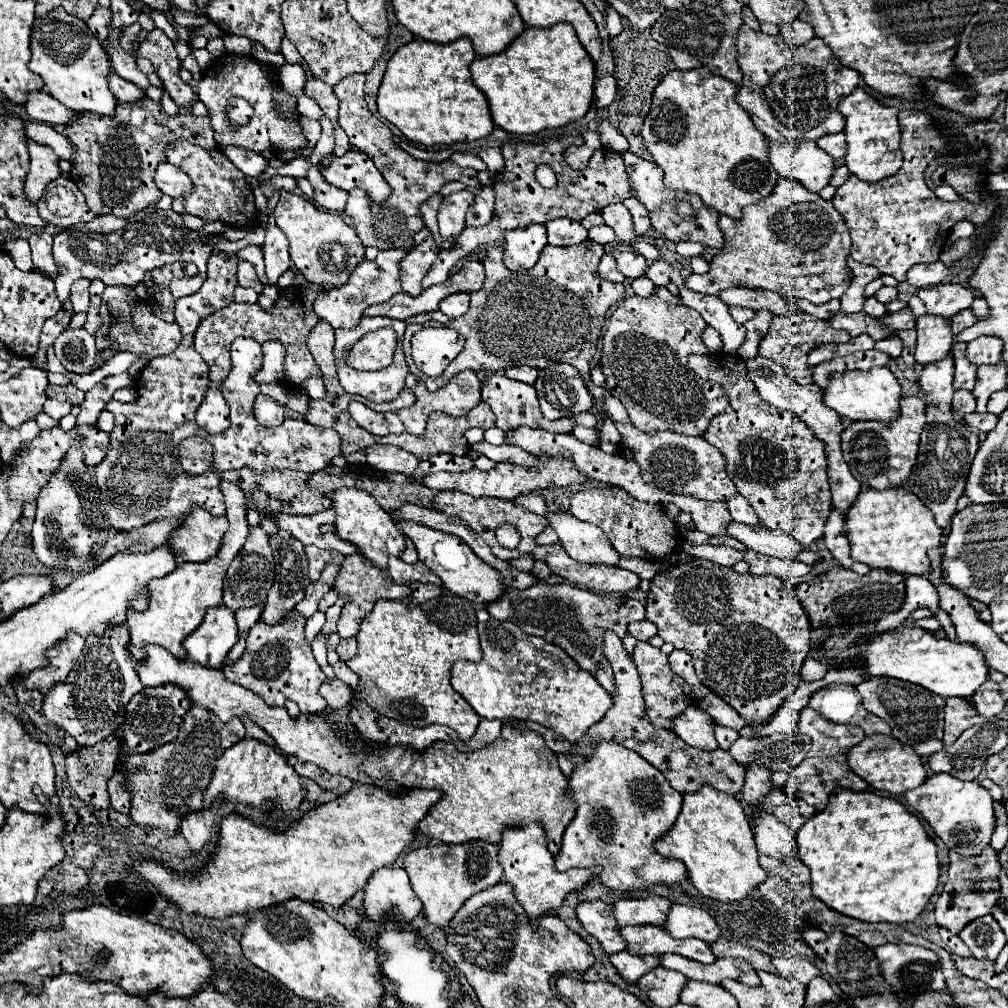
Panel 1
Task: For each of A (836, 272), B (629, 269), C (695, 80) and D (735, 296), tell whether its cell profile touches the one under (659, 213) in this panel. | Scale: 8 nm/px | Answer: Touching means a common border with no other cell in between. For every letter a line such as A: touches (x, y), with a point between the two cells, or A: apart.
A: touches (721, 232)
B: apart
C: touches (683, 191)
D: apart

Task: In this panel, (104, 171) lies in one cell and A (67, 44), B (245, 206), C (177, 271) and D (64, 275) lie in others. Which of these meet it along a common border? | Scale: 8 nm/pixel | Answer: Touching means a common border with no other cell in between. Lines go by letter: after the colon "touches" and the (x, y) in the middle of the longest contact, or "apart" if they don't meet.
A: touches (100, 114)
B: touches (189, 142)
C: apart
D: touches (127, 215)

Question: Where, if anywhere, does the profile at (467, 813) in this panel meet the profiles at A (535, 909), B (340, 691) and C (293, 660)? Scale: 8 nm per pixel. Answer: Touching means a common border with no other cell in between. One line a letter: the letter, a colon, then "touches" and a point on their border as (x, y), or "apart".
A: touches (528, 824)
B: touches (336, 709)
C: touches (249, 690)

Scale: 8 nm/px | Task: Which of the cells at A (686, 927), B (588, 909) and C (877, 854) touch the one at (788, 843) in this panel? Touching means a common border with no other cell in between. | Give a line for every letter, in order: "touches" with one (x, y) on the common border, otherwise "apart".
A: apart
B: apart
C: touches (797, 845)

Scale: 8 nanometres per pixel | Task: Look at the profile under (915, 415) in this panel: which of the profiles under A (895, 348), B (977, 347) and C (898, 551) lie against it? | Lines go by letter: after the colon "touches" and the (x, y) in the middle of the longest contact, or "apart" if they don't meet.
A: apart
B: apart
C: touches (883, 489)

